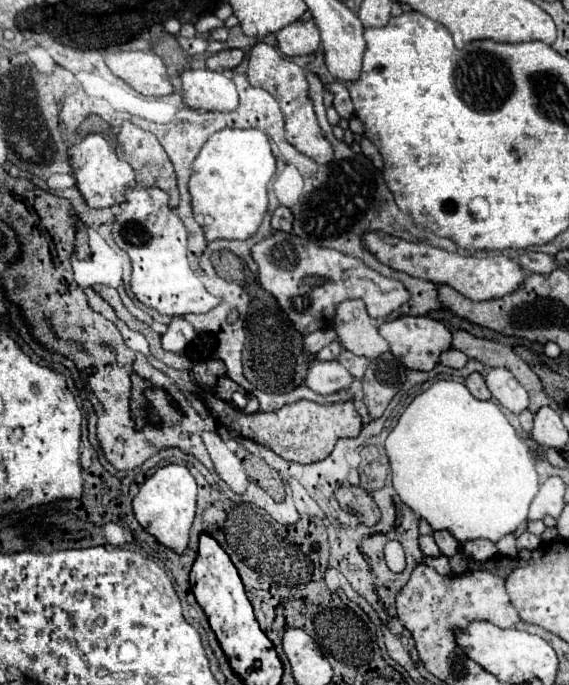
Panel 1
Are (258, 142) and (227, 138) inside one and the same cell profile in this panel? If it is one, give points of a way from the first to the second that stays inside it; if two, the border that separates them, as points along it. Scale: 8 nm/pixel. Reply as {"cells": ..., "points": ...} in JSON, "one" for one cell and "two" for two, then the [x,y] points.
{"cells":"one","points":[[243,138]]}

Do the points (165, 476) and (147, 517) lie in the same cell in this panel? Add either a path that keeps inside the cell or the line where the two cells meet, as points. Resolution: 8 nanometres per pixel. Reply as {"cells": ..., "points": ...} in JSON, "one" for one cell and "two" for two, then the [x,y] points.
{"cells":"one","points":[[151,513]]}

